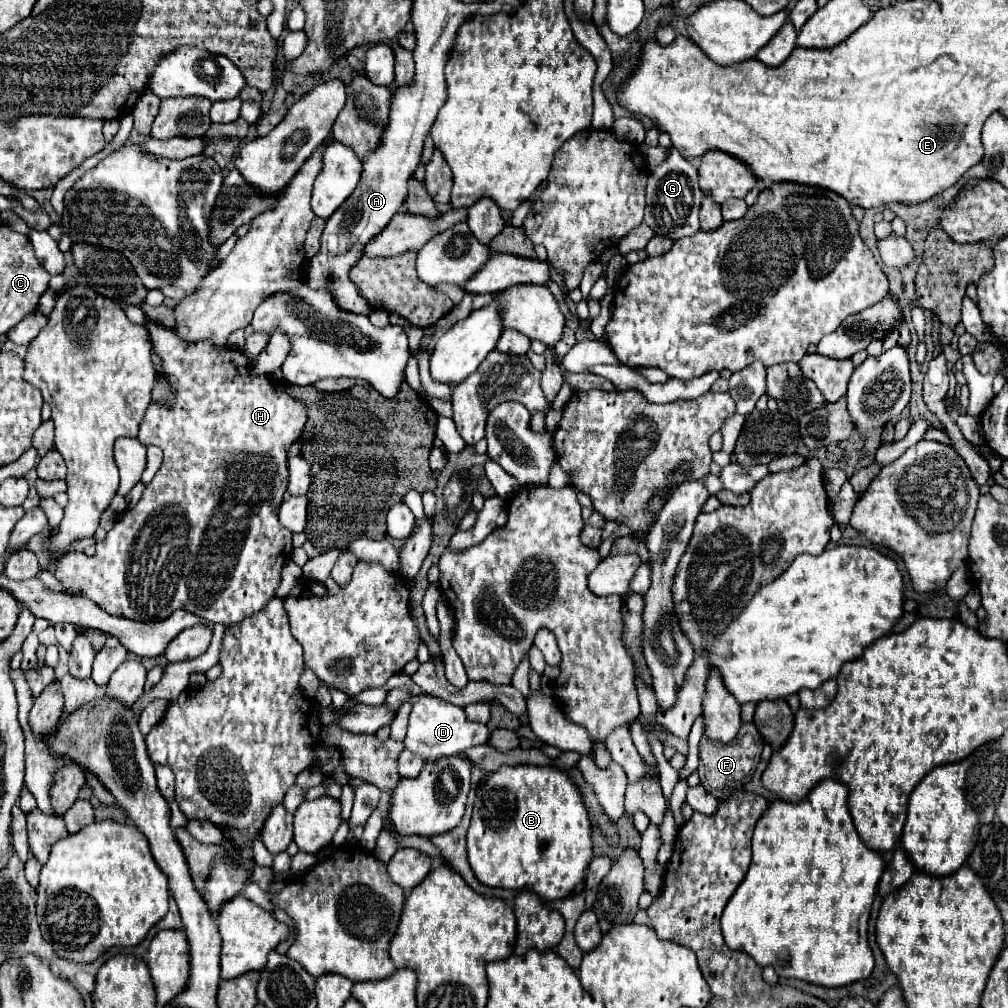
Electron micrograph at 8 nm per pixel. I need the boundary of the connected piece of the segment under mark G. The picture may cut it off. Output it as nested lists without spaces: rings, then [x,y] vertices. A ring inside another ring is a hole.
[[[668,144],[670,148],[670,156],[666,158],[664,164],[656,166],[656,174],[650,172],[648,176],[648,188],[646,188],[646,214],[644,214],[644,222],[658,234],[658,236],[666,236],[670,240],[678,240],[682,236],[692,236],[700,230],[700,220],[698,220],[698,212],[700,212],[700,202],[704,198],[702,188],[698,186],[698,170],[686,160],[682,158],[672,144]],[[662,212],[660,222],[656,220],[656,214]]]

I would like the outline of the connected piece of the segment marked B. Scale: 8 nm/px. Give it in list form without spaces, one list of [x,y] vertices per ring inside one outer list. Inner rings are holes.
[[[502,766],[486,774],[476,790],[472,822],[468,828],[468,862],[476,878],[494,888],[530,890],[542,900],[566,898],[584,880],[592,850],[592,824],[574,780],[554,766]]]

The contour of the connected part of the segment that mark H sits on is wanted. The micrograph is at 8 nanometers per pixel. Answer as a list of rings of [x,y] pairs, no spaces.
[[[148,322],[148,332],[154,344],[154,350],[160,354],[162,364],[164,364],[164,372],[168,376],[168,380],[176,386],[178,396],[176,396],[176,406],[174,410],[166,410],[160,408],[158,404],[150,404],[150,408],[146,410],[146,416],[140,424],[140,434],[138,440],[144,446],[158,446],[164,452],[164,460],[160,470],[156,472],[154,480],[146,486],[140,502],[132,508],[126,510],[118,516],[114,528],[106,534],[106,538],[102,542],[96,544],[96,554],[92,558],[88,558],[84,552],[68,552],[64,556],[58,558],[56,562],[56,578],[58,582],[64,586],[64,592],[70,596],[84,596],[90,598],[92,602],[96,602],[102,610],[106,610],[112,616],[124,616],[130,620],[142,620],[142,622],[158,622],[168,618],[174,610],[184,608],[212,624],[220,622],[224,626],[232,626],[242,622],[244,618],[260,612],[266,602],[270,602],[276,596],[276,588],[280,586],[280,572],[284,568],[284,564],[290,560],[292,554],[292,532],[286,530],[280,522],[278,522],[278,508],[282,502],[282,496],[286,492],[288,486],[288,468],[286,468],[286,454],[288,448],[298,440],[304,424],[306,424],[306,408],[300,400],[290,398],[288,394],[276,394],[274,392],[274,384],[270,378],[262,378],[262,376],[254,376],[248,368],[248,358],[234,348],[214,348],[210,342],[198,342],[194,346],[186,346],[170,328],[162,328],[154,322]]]

